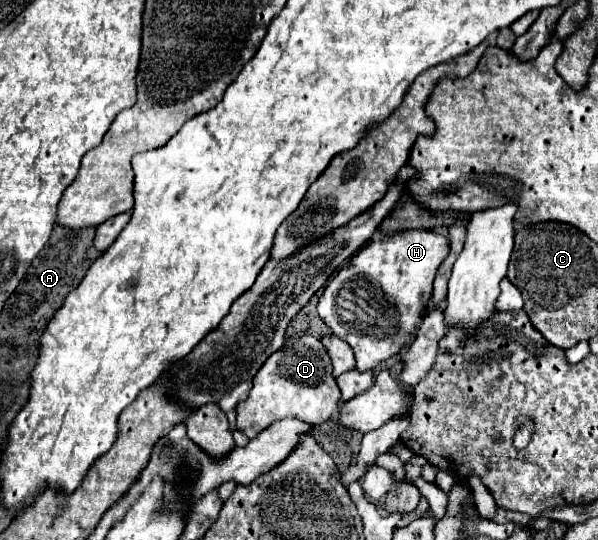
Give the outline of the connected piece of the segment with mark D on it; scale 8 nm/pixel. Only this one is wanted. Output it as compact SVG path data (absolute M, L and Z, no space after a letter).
M304 334L286 340L258 370L248 398L236 406L236 428L248 438L254 438L260 430L282 418L296 418L310 426L322 426L340 404L340 388L332 376L332 362L326 348L318 338Z

